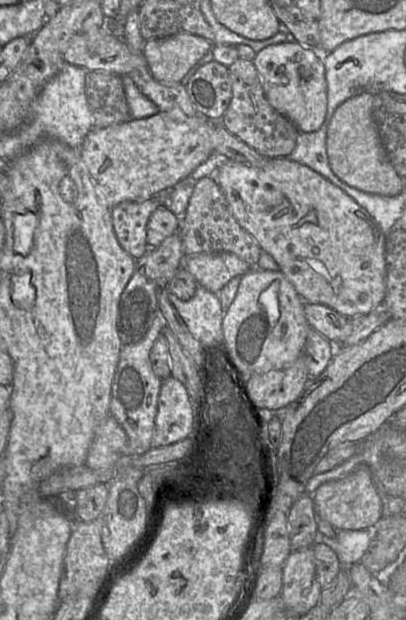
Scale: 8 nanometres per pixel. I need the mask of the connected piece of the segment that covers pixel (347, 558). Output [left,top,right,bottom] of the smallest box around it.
[316,530,373,567]

